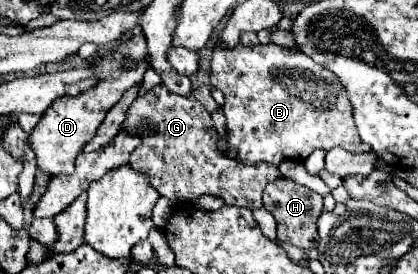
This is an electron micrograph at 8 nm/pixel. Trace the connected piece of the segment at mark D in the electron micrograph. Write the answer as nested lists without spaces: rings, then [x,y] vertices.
[[[144,34],[122,42],[118,46],[118,50],[114,50],[110,56],[96,62],[96,72],[100,74],[100,78],[104,78],[104,82],[100,82],[100,86],[96,90],[86,90],[84,94],[80,94],[76,98],[60,98],[60,102],[52,102],[52,106],[42,114],[40,122],[28,136],[28,144],[36,154],[36,164],[44,174],[54,178],[60,174],[74,172],[76,156],[82,152],[82,146],[94,138],[106,112],[112,108],[114,102],[120,100],[120,96],[128,88],[134,86],[134,82],[140,82],[146,72],[146,66],[136,66],[136,70],[116,70],[116,62],[120,62],[120,58],[124,58],[124,56],[140,58],[146,52],[148,52],[148,48],[144,42]]]

